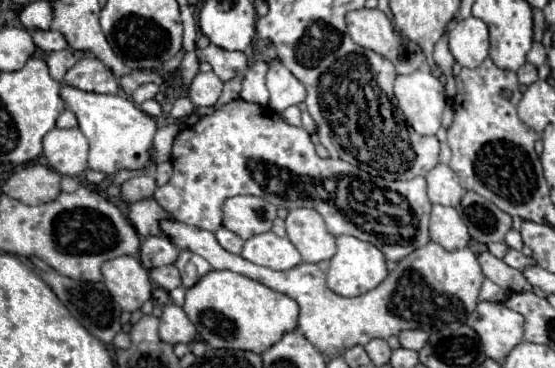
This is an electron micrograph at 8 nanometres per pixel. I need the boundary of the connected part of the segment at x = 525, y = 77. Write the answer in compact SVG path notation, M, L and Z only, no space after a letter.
M525 62L525 64L517 70L517 78L519 78L519 82L521 82L521 84L529 86L529 84L533 84L533 82L537 80L537 68L535 68L533 64Z

